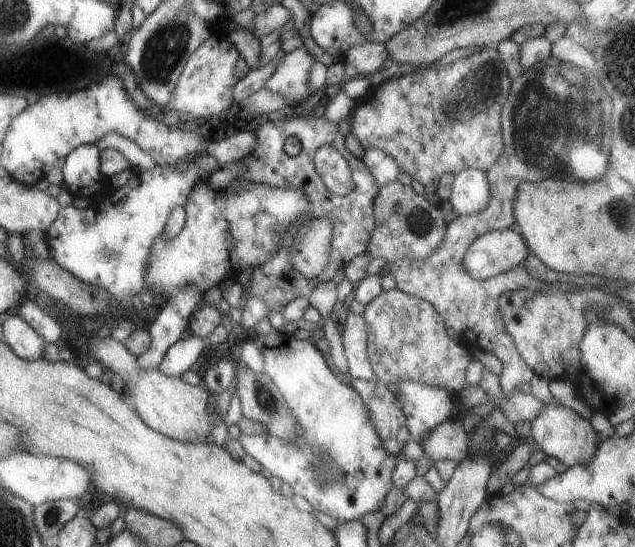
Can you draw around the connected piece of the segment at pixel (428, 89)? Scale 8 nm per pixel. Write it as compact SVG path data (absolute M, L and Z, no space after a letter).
M484 46L478 53L458 58L446 65L416 69L369 87L354 102L349 133L358 139L364 150L376 148L390 155L399 171L418 181L424 192L434 192L441 175L456 175L464 168L485 172L498 159L503 148L500 110L509 94L511 80L494 46Z

